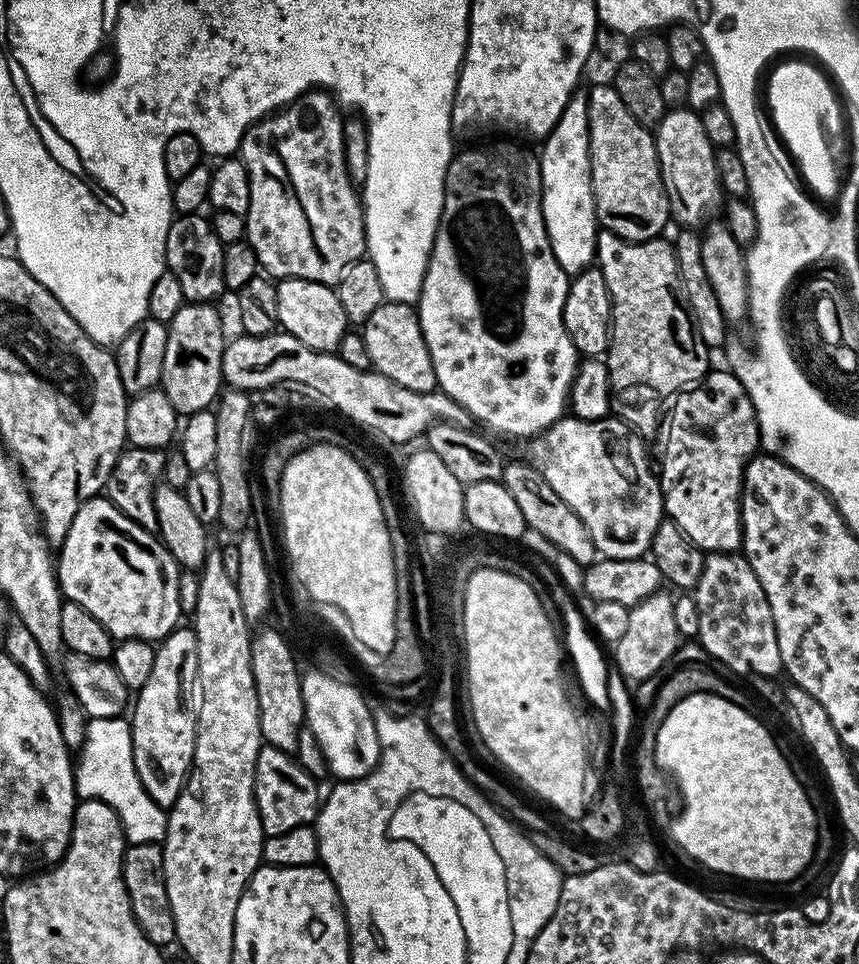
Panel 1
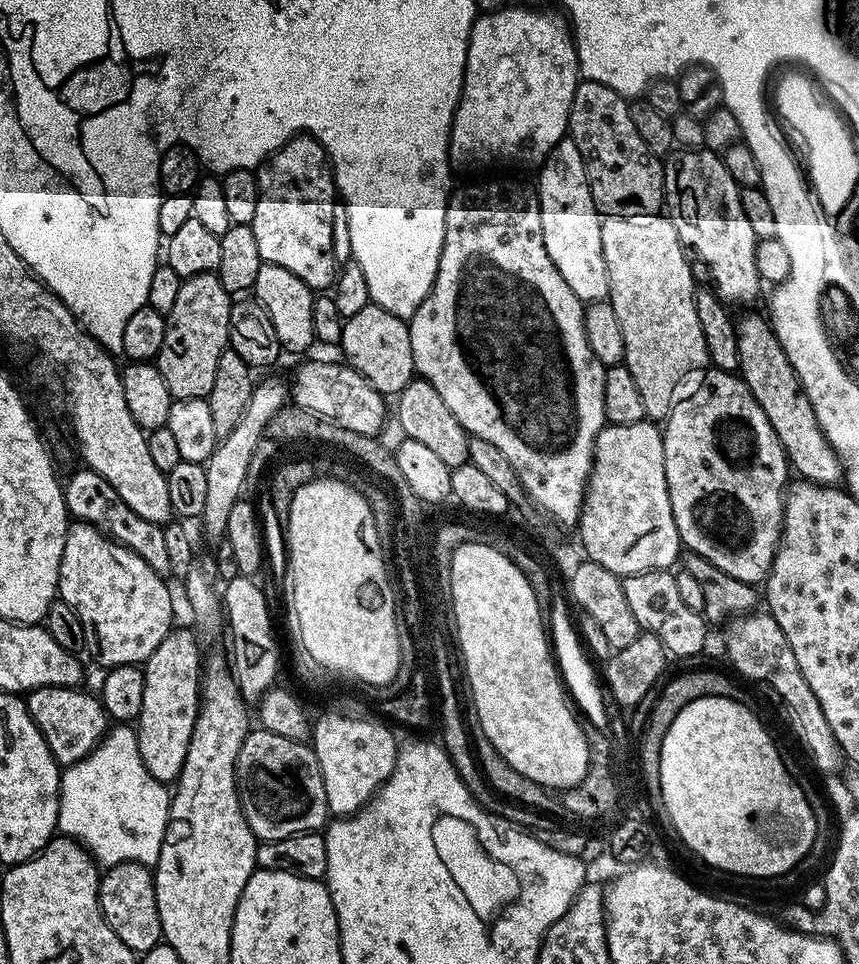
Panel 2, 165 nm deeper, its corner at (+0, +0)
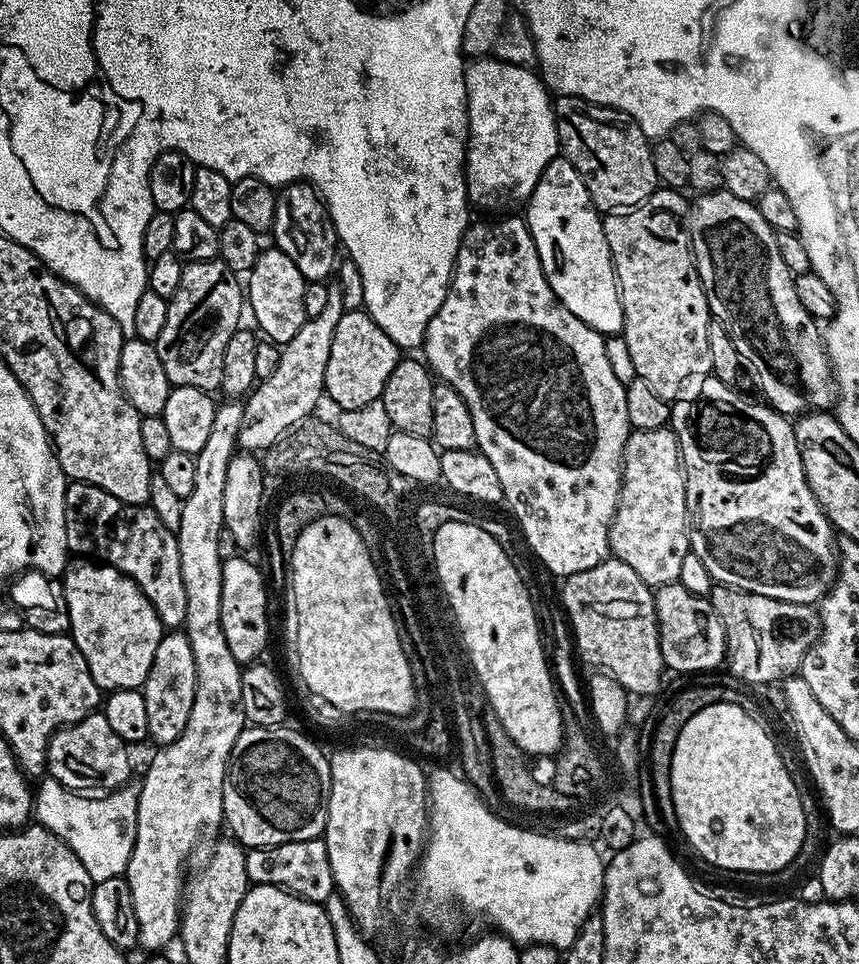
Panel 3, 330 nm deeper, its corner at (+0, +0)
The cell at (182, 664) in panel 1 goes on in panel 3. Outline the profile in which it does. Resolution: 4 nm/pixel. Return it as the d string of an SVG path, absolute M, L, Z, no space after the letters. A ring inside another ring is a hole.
M182 630L165 631L158 642L158 650L154 650L154 662L150 666L150 674L142 689L146 698L148 734L151 743L156 743L156 746L169 744L180 737L182 730L186 730L186 722L190 718L190 706L194 706L195 689L194 650L190 650L188 635Z

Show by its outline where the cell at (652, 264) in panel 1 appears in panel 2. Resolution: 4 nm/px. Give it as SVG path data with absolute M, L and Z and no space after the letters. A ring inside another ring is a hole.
M664 214L610 216L601 219L600 229L602 258L606 262L608 275L606 298L614 306L614 314L618 314L618 326L622 326L622 338L626 342L623 364L634 377L638 394L642 394L645 417L653 422L667 421L676 405L678 384L691 372L699 373L709 365L706 338L702 338L702 326L698 326L698 310L694 310L697 285L692 284L689 257L684 245L680 243L678 230L674 230L674 222Z

